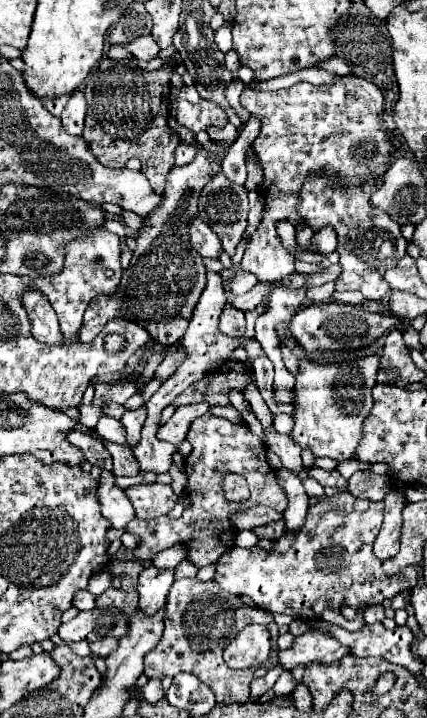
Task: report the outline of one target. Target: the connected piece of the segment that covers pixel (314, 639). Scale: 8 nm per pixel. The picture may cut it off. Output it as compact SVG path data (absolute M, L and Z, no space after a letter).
M307 630L305 634L297 636L293 648L279 652L279 662L285 670L293 670L297 664L307 666L313 660L321 662L335 662L349 654L347 646L333 640L329 634L321 634L321 630Z

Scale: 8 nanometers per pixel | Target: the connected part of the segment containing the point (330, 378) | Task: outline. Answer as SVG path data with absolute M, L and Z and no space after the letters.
M379 354L367 358L353 358L341 364L317 364L311 360L299 362L295 382L295 426L291 438L301 448L311 448L315 456L329 456L337 462L353 460L357 444L361 442L363 420L373 406L371 390L379 370Z

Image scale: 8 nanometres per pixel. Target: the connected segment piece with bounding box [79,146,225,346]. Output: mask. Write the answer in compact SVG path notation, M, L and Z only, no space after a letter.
M199 146L197 156L191 164L171 168L161 206L151 212L145 228L139 230L137 248L133 252L129 268L123 272L123 280L119 286L121 290L113 296L97 296L89 304L85 322L79 330L79 342L91 342L107 324L107 320L117 316L141 324L153 338L157 338L159 344L165 346L171 346L185 336L191 312L195 310L195 304L199 302L199 296L207 282L203 260L193 250L187 236L189 220L197 214L199 194L205 184L217 174L215 166L221 166L223 158L223 154L215 154Z

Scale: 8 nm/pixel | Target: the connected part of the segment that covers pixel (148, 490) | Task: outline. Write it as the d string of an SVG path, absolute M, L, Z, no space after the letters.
M137 484L127 488L127 496L135 508L135 516L141 520L151 520L165 516L177 504L177 494L167 484Z

